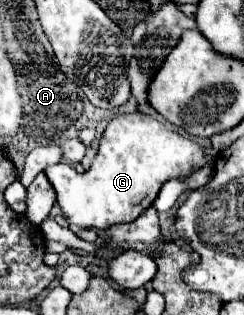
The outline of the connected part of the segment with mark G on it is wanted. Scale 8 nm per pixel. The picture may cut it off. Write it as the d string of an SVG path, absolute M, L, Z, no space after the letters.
M132 112L114 116L104 134L90 170L78 174L70 164L58 162L46 166L44 172L58 194L58 204L70 224L80 228L106 230L114 224L134 222L158 196L164 182L182 178L190 172L214 164L214 158L204 154L204 148L194 140L168 130L158 120Z

